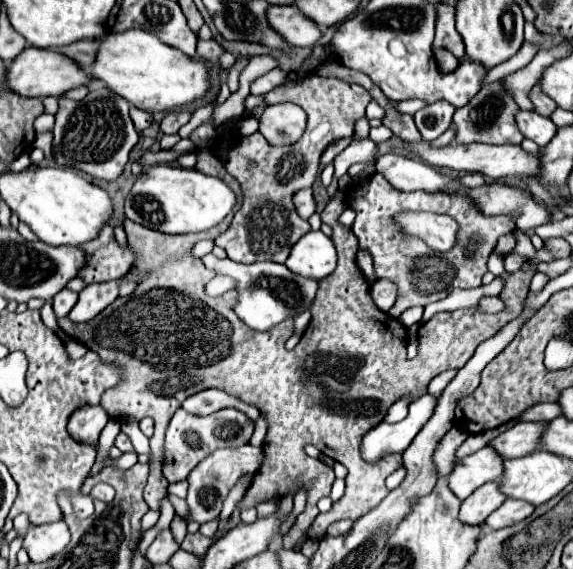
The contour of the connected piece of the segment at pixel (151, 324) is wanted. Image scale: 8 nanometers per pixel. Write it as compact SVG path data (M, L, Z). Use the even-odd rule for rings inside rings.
M338 191L320 213L322 221L332 227L338 267L320 281L316 301L310 309L312 321L296 349L288 351L284 347L284 323L268 333L254 333L232 309L236 291L228 291L222 297L208 297L204 293L204 287L214 273L204 267L202 259L192 255L191 249L197 242L214 240L226 231L238 207L240 205L236 205L222 223L210 229L209 235L202 232L170 235L126 219L124 231L128 235L128 245L136 255L132 273L148 273L148 277L138 283L132 295L118 297L92 321L72 323L64 317L58 319L58 325L70 339L98 353L104 363L118 363L124 367L126 379L104 391L100 401L110 419L154 419L156 431L154 439L150 439L150 477L144 487L144 499L150 509L160 509L158 501L166 497L168 481L162 475L164 431L186 397L202 389L218 387L266 413L268 433L264 441L264 463L254 475L252 487L240 503L240 511L306 489L306 509L284 537L284 547L294 549L298 541L306 539L310 525L308 537L322 539L330 523L340 519L356 521L388 495L384 481L390 473L402 467L402 455L384 457L376 463L364 461L360 455L364 433L382 423L394 401L404 395L422 395L430 379L438 373L464 367L482 341L516 319L524 309L534 269L524 263L520 271L504 275L506 285L500 299L506 309L498 315L484 315L478 309L434 313L432 319L420 327L418 357L410 361L406 357L406 327L376 307L370 297L370 285L356 265L358 239L350 227L338 221L340 213L348 207L346 195ZM306 445L314 445L326 457L348 467L346 493L328 513L318 514L316 503L330 495L334 471L320 459L306 455Z

